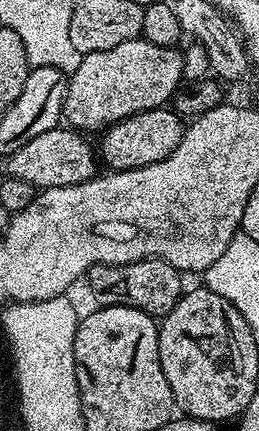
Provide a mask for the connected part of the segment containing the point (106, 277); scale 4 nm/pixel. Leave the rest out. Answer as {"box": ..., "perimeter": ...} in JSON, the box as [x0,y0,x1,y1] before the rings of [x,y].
{"box":[86,259,182,319],"perimeter":[[[155,259],[125,265],[95,265],[90,267],[86,274],[88,289],[92,292],[97,306],[134,307],[157,319],[163,319],[180,302],[180,280],[182,274],[179,269],[170,263]]]}

